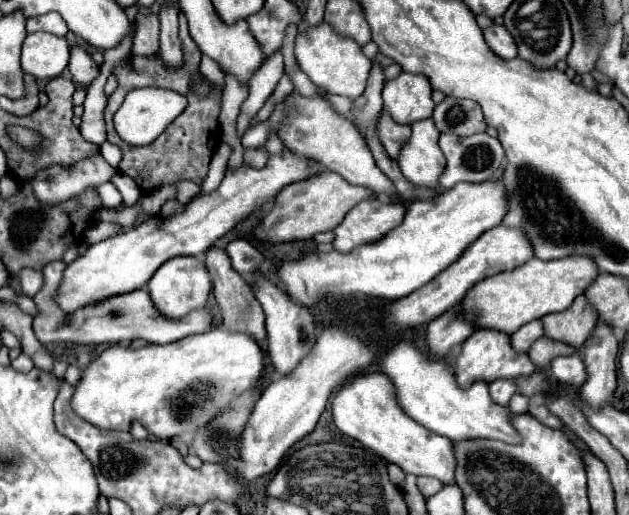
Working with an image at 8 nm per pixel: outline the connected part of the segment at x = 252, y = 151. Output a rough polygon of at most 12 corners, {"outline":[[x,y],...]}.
{"outline":[[246,148],[244,164],[264,168],[268,164],[266,148]]}

